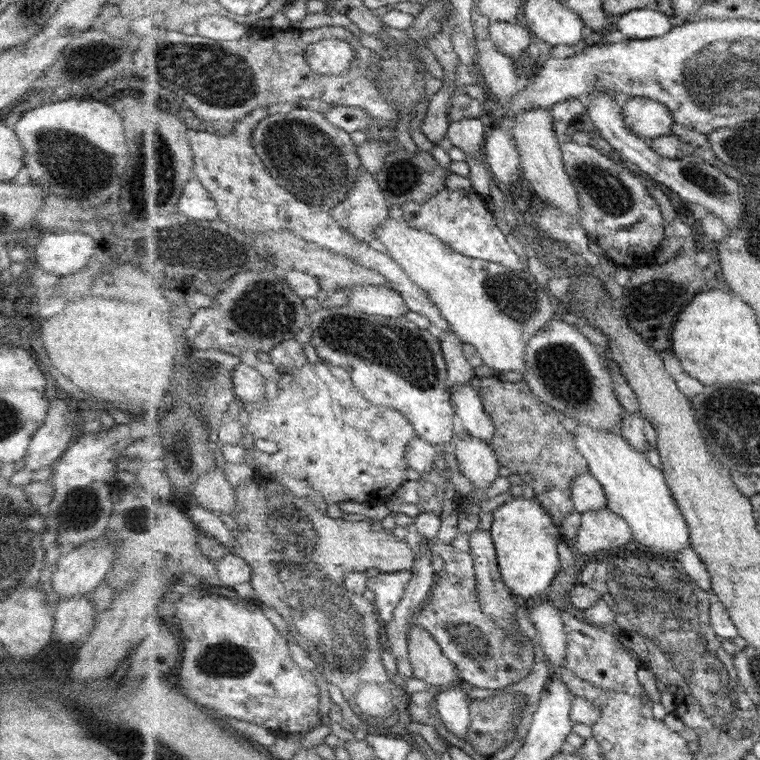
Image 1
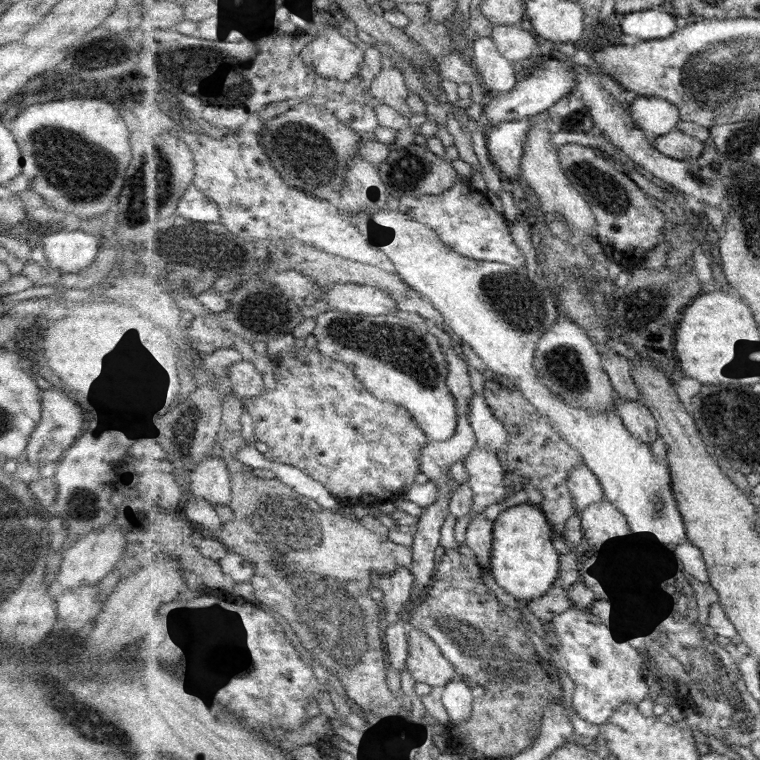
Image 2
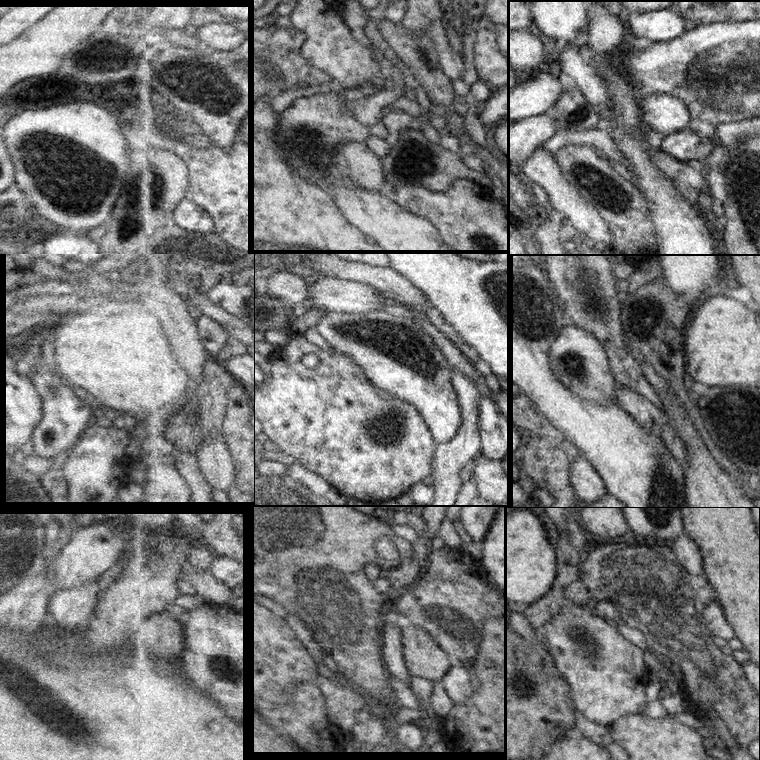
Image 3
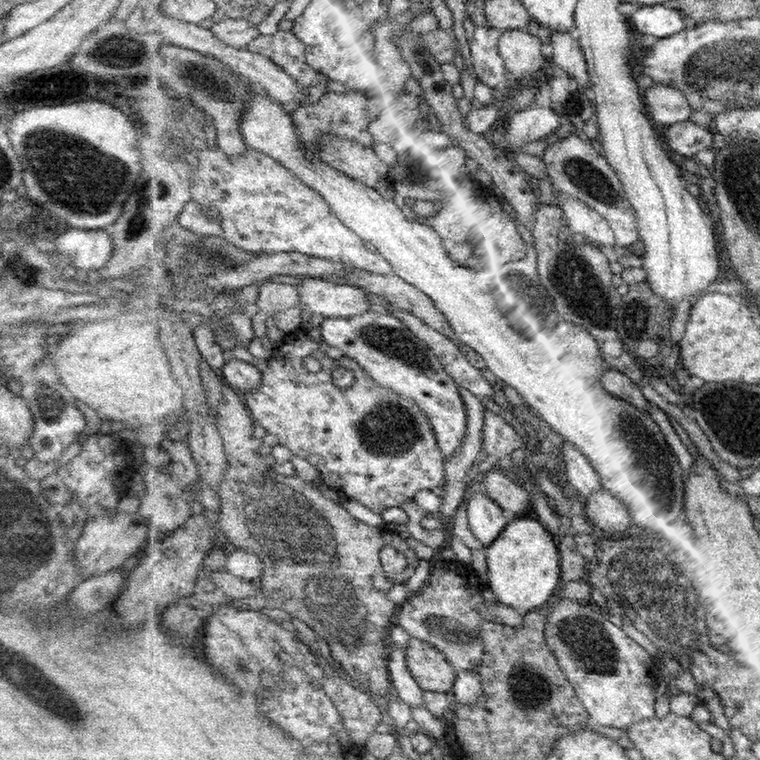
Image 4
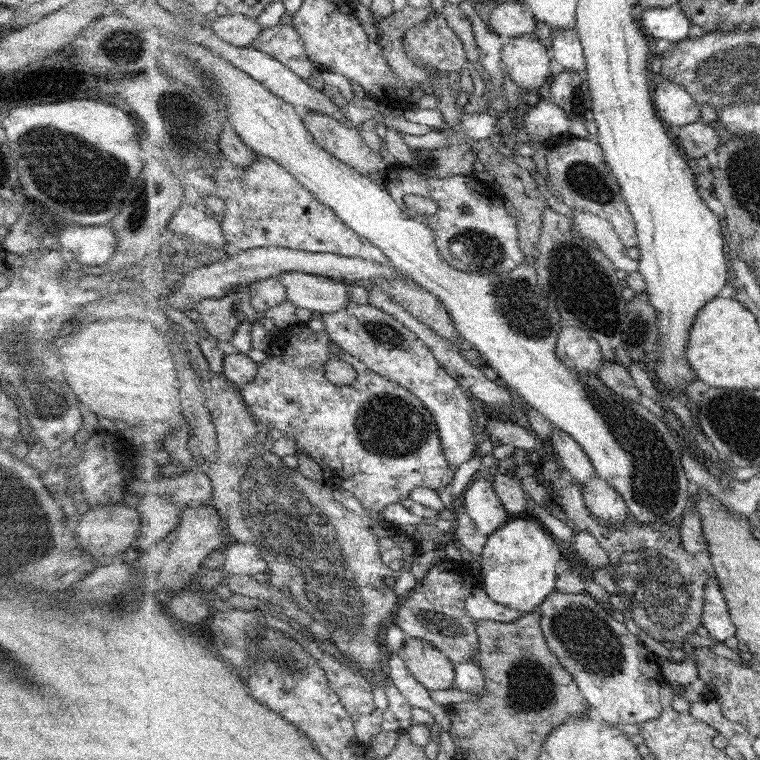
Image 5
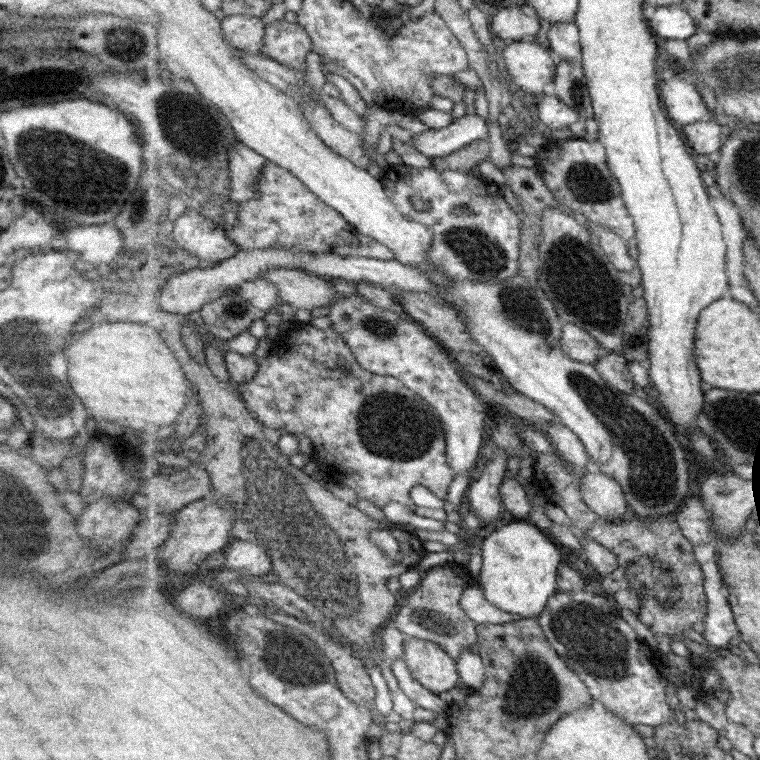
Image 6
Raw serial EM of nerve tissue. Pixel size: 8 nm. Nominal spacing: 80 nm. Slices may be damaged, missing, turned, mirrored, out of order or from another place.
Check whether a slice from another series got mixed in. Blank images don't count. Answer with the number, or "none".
none

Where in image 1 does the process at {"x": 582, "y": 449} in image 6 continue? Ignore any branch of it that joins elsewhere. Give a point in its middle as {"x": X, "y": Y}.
{"x": 589, "y": 495}

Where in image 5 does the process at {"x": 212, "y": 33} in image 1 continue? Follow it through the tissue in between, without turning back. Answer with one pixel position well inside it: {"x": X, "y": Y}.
{"x": 241, "y": 31}

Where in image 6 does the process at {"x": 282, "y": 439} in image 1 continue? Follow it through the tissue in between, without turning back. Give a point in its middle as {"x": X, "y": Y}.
{"x": 370, "y": 432}

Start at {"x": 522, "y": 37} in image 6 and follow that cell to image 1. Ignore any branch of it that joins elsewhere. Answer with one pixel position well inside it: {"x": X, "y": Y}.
{"x": 503, "y": 3}

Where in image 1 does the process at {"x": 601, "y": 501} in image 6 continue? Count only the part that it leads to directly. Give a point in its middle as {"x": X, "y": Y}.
{"x": 602, "y": 531}

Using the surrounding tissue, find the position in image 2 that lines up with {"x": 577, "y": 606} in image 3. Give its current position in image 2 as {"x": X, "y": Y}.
{"x": 578, "y": 605}

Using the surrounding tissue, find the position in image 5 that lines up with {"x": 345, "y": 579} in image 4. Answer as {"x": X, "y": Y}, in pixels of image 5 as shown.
{"x": 343, "y": 575}

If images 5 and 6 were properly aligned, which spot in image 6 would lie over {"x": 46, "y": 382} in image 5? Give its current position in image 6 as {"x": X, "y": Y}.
{"x": 46, "y": 382}

